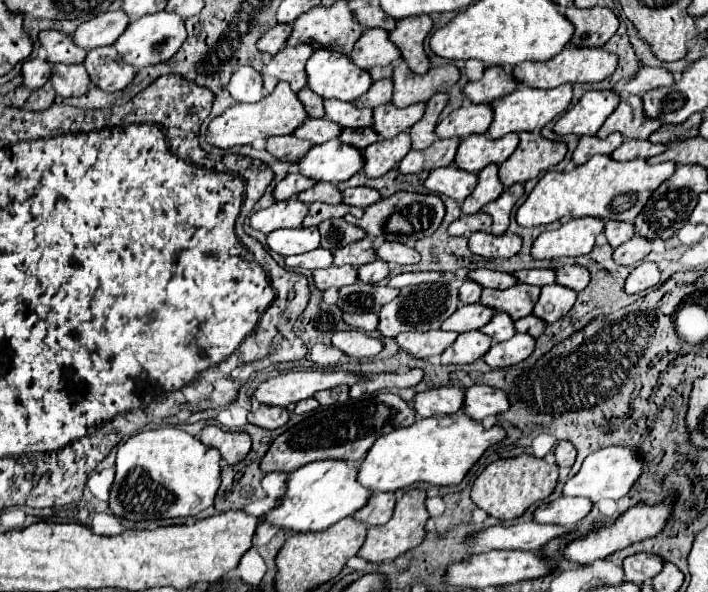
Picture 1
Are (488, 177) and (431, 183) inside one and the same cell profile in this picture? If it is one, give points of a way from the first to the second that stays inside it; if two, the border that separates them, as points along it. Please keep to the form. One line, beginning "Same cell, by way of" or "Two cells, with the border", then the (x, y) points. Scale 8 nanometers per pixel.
Two cells, with the border (461, 205), (466, 200), (466, 197), (471, 195), (472, 191), (476, 188), (478, 174)

